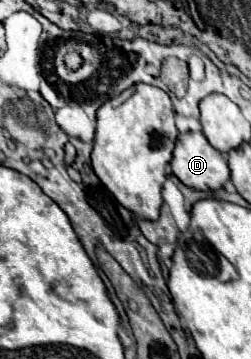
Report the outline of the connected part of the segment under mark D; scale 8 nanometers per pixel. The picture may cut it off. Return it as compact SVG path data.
M201 132L179 134L173 150L171 170L185 186L203 192L221 190L225 182L231 180L225 158Z

